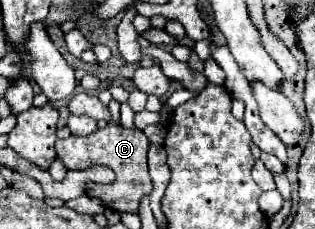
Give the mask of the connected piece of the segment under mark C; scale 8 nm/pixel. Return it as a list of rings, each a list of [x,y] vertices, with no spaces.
[[[108,123],[104,129],[96,129],[88,137],[70,135],[68,139],[58,139],[56,141],[56,153],[64,161],[66,169],[84,171],[86,167],[96,165],[96,163],[112,167],[116,173],[116,181],[110,185],[90,183],[86,187],[88,195],[100,197],[108,209],[114,209],[118,213],[138,213],[140,199],[144,195],[152,193],[152,179],[148,175],[148,163],[146,163],[148,161],[146,159],[148,145],[150,145],[150,141],[142,131],[122,127],[120,123]]]

